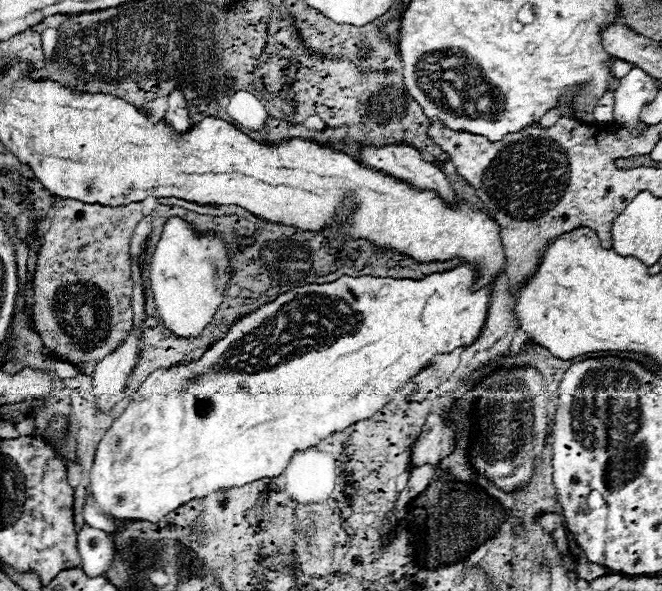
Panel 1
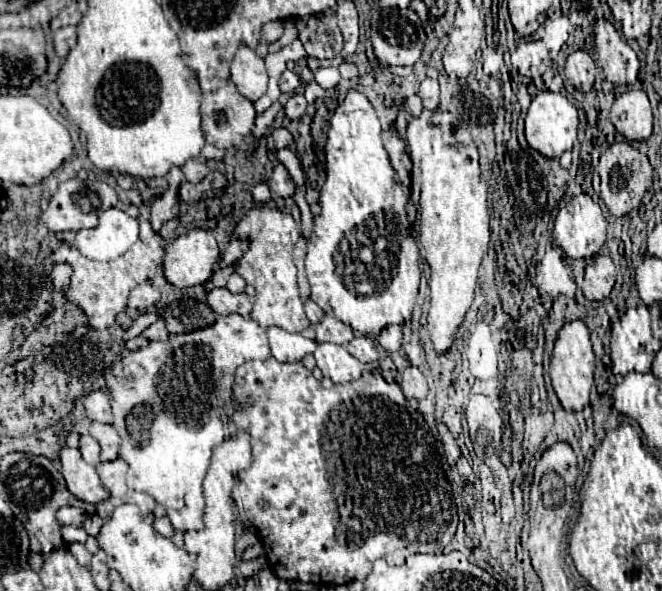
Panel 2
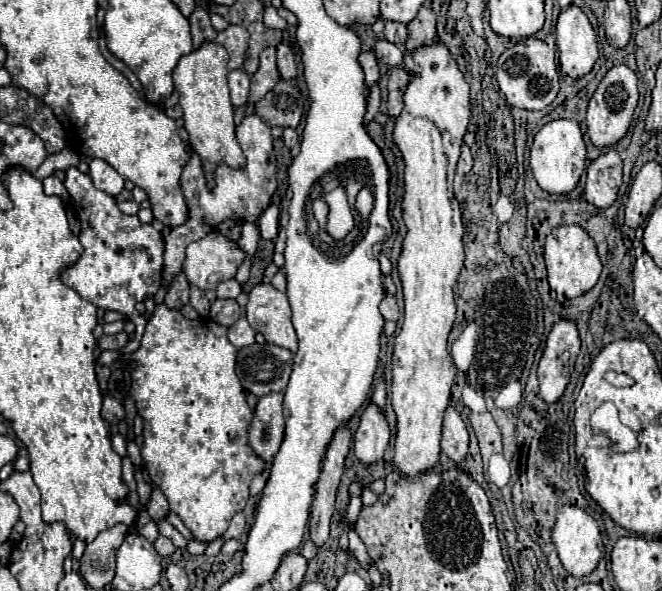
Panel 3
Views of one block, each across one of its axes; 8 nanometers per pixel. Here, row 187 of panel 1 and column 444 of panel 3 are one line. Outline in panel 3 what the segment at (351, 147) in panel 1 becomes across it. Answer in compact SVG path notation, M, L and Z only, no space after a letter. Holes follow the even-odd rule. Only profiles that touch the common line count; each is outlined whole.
M448 406L444 414L442 452L446 452L448 458L458 466L464 462L464 456L468 452L468 430L460 418L460 412L454 406Z

